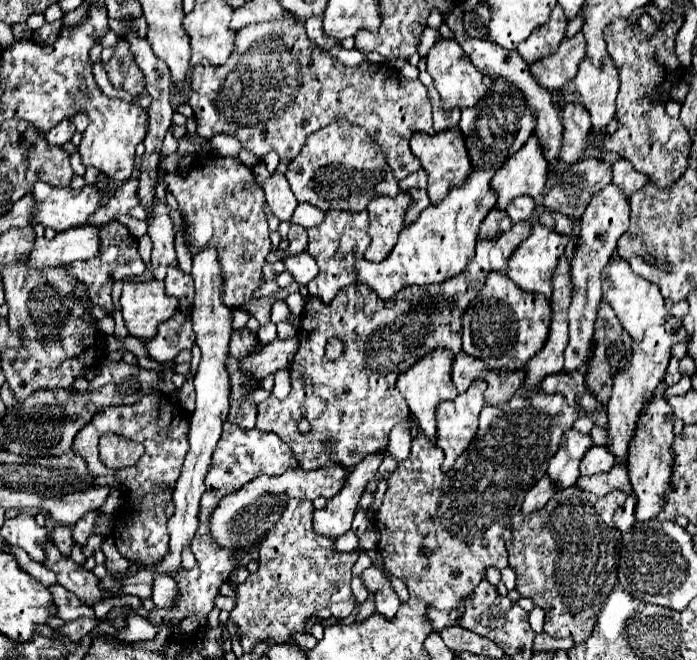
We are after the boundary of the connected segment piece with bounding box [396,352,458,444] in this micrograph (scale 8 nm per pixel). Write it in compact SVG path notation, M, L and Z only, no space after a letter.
M434 352L434 356L424 356L420 364L414 364L414 368L408 368L408 372L402 372L398 376L398 390L408 402L410 412L414 414L420 430L428 436L432 444L436 444L436 406L440 400L454 400L458 396L456 386L452 384L452 352Z

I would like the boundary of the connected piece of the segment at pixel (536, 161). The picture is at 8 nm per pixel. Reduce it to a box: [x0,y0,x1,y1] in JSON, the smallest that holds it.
[492,136,548,210]

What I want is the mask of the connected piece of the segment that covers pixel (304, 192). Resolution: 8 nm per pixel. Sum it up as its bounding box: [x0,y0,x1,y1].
[286,120,398,212]

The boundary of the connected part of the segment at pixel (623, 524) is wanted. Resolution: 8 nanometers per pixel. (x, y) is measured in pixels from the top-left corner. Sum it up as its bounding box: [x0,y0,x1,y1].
[614,494,636,534]

